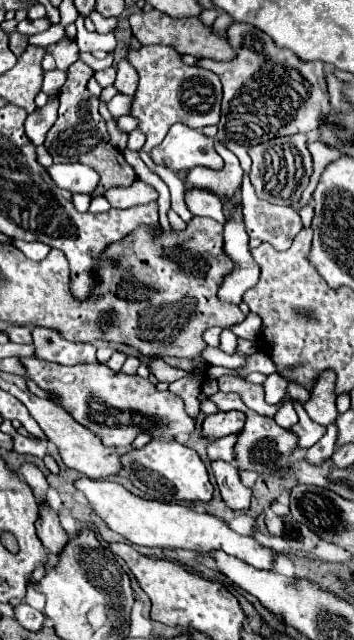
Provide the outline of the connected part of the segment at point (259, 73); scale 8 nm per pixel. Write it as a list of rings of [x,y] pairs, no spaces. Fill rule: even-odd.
[[[232,22],[226,30],[226,38],[236,50],[236,58],[228,62],[203,58],[199,59],[198,66],[220,76],[224,98],[216,138],[232,150],[240,166],[248,170],[252,164],[248,150],[252,146],[278,136],[308,134],[322,126],[330,114],[326,74],[322,62],[302,62],[294,52],[278,48],[266,32],[250,24]]]

